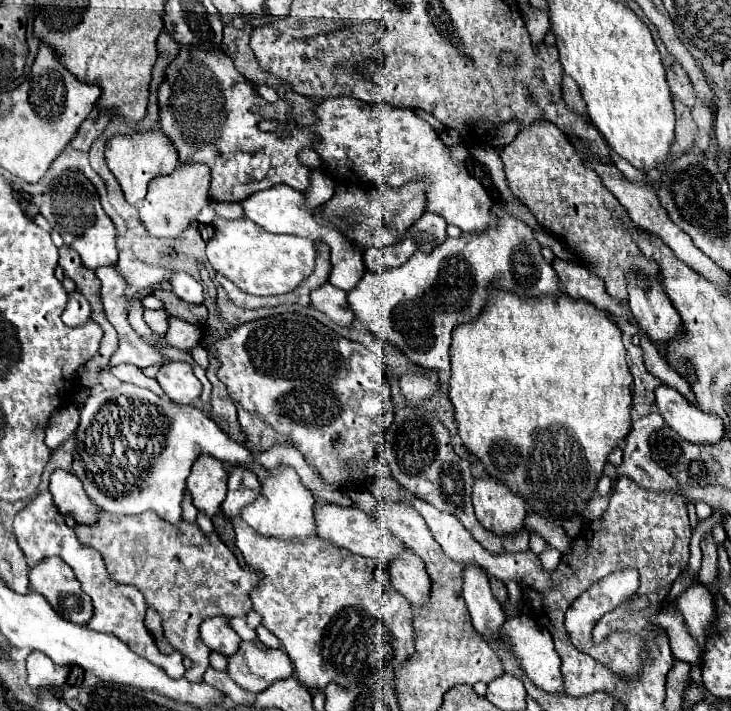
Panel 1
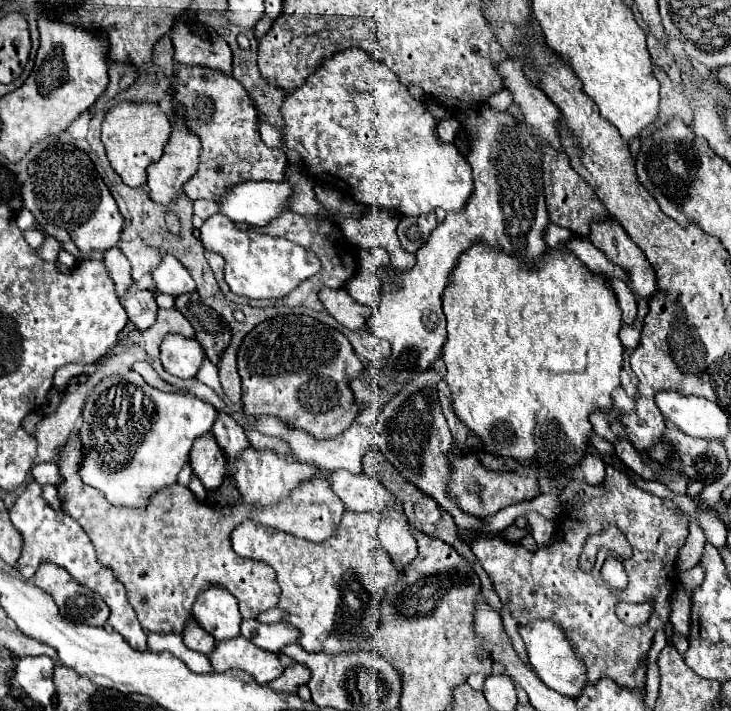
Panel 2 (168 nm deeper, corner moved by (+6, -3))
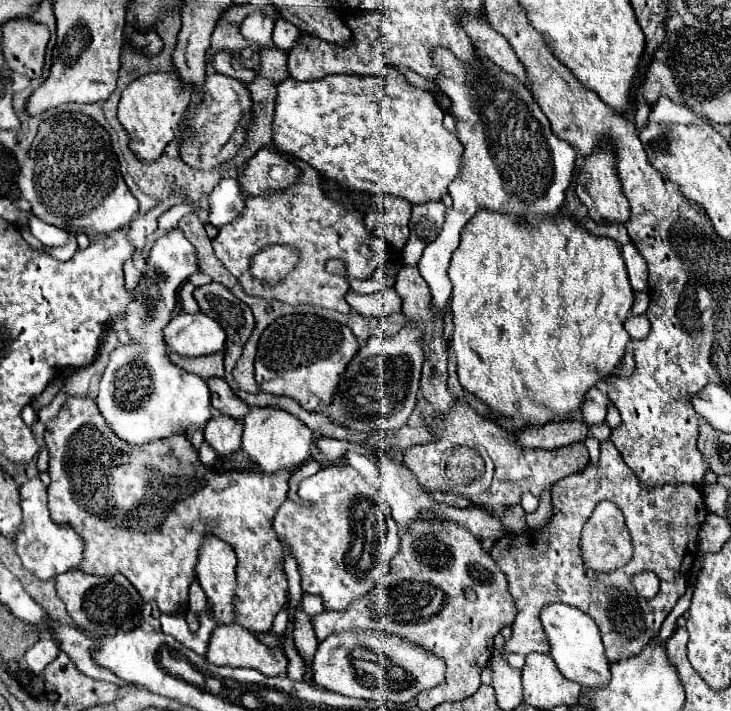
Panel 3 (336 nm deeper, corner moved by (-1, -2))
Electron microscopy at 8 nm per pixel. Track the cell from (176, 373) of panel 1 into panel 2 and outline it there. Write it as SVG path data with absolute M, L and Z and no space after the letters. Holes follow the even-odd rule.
M167 333L159 349L163 367L181 379L193 379L205 357L205 349L195 337L183 337L179 333Z

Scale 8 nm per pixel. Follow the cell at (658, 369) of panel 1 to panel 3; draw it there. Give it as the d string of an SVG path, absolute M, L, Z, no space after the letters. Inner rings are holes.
M634 292L634 306L632 314L642 314L648 310L650 296L647 292Z

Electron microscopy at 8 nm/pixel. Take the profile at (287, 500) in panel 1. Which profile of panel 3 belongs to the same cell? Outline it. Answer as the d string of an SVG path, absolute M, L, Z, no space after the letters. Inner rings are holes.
M250 408L248 416L244 418L244 432L242 432L242 450L246 456L258 466L262 474L274 474L278 470L294 472L304 462L312 460L312 430L304 426L296 416L284 410L272 408Z

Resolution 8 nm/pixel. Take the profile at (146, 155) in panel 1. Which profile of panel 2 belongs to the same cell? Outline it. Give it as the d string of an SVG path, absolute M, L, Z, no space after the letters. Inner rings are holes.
M123 101L111 107L103 119L103 143L107 149L107 157L111 167L121 175L121 179L129 187L145 185L147 181L147 167L161 159L163 147L169 139L171 123L167 113L151 101Z

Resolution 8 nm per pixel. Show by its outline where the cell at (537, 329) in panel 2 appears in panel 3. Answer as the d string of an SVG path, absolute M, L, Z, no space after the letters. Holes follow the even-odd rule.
M480 210L464 228L462 242L452 254L448 278L452 282L452 300L450 308L454 314L454 334L452 334L452 350L458 364L458 378L466 392L474 394L478 400L482 400L492 412L498 416L510 420L514 424L514 430L520 430L520 426L544 426L552 420L568 420L572 412L580 412L586 394L590 388L594 388L598 382L610 378L614 370L622 364L622 358L626 354L626 344L630 342L628 332L624 330L624 320L632 308L634 302L634 290L628 282L626 266L620 256L620 248L614 240L608 238L596 238L580 228L580 224L574 218L564 218L560 214L552 218L542 218L534 226L528 224L516 224L516 220L508 214L496 214L488 210Z

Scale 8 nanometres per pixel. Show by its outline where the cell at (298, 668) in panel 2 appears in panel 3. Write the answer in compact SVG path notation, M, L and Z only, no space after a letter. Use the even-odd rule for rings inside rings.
M296 608L296 614L294 614L294 646L304 660L312 660L316 654L316 648L318 648L318 642L312 636L312 624L308 624L308 620L310 620L310 616L306 616L300 608Z

